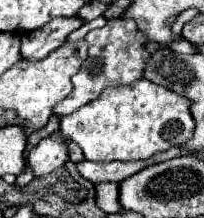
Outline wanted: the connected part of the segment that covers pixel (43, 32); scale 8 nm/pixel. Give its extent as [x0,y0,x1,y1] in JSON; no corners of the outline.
[21,16,85,60]

